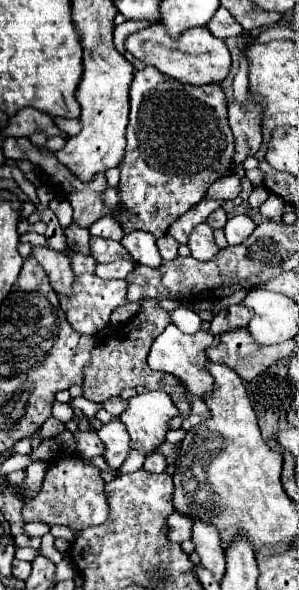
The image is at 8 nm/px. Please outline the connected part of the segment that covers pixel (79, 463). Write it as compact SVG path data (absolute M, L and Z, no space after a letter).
M61 458L47 468L43 488L33 498L23 506L23 518L27 522L47 522L47 524L61 524L67 526L75 532L89 528L89 526L99 526L107 520L109 508L107 508L107 498L103 492L105 482L101 480L101 470L95 466L85 464L81 458Z

